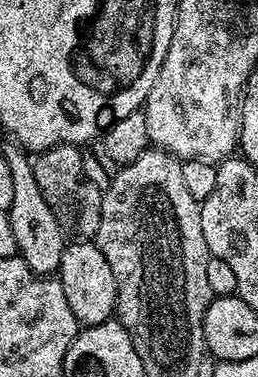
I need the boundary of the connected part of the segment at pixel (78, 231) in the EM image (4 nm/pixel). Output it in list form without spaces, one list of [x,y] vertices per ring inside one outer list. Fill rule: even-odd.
[[[74,144],[53,146],[41,151],[33,159],[33,164],[36,172],[36,184],[40,184],[40,192],[44,192],[44,200],[48,200],[48,208],[52,208],[52,216],[56,216],[56,224],[60,224],[63,234],[73,236],[78,240],[93,239],[100,228],[103,191],[98,190],[96,184],[92,184],[92,180],[88,180],[88,176],[84,176],[84,160],[81,149]]]

